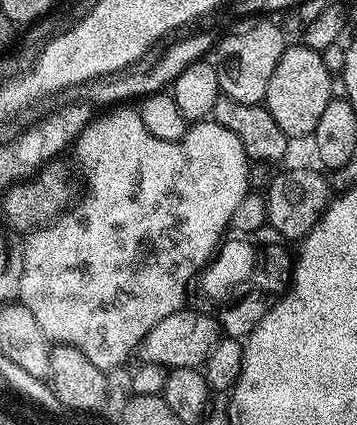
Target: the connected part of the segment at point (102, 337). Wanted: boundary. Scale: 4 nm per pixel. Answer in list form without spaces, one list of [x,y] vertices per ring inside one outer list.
[[[119,105],[114,109],[104,110],[96,114],[88,126],[80,133],[78,139],[73,144],[73,150],[79,154],[79,159],[83,162],[83,167],[87,170],[87,196],[70,210],[59,216],[53,223],[48,223],[46,227],[39,228],[38,231],[30,232],[27,239],[21,243],[23,252],[23,272],[21,273],[21,289],[19,299],[37,317],[37,325],[45,332],[45,337],[51,340],[52,344],[65,347],[75,347],[93,365],[97,365],[104,373],[111,373],[114,367],[119,367],[127,358],[132,358],[133,352],[138,348],[140,341],[165,317],[173,313],[184,310],[187,299],[187,286],[191,283],[191,278],[198,276],[207,265],[208,261],[215,255],[221,240],[231,225],[231,218],[241,205],[241,201],[249,194],[247,187],[247,167],[249,160],[245,149],[241,149],[241,141],[237,141],[237,133],[229,133],[225,125],[214,121],[195,121],[190,124],[183,139],[177,141],[161,141],[141,125],[141,117],[138,110],[131,105]]]

